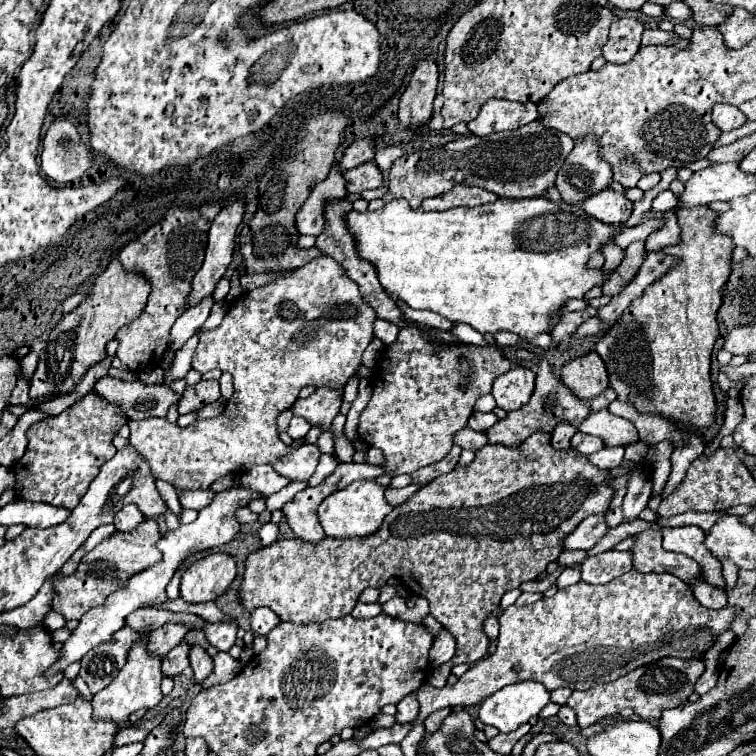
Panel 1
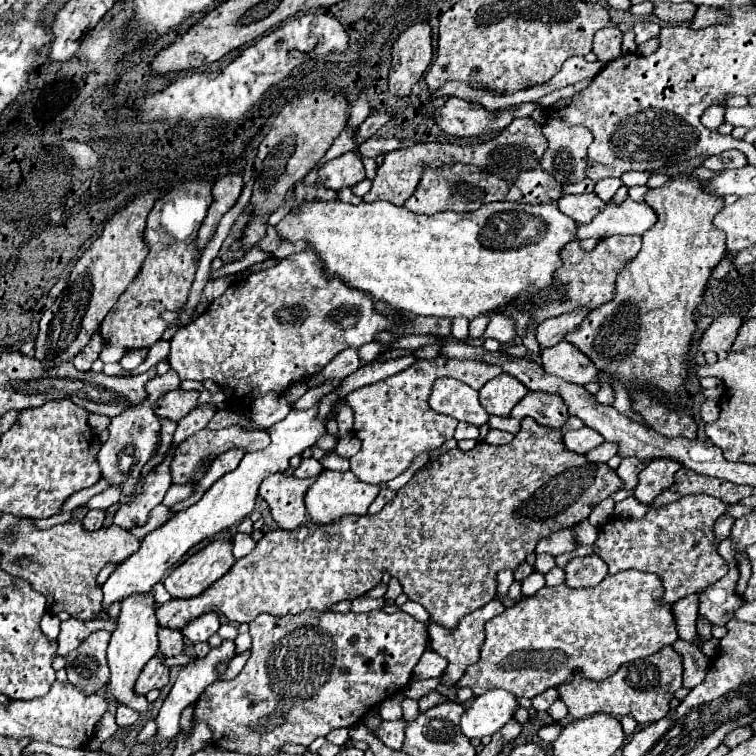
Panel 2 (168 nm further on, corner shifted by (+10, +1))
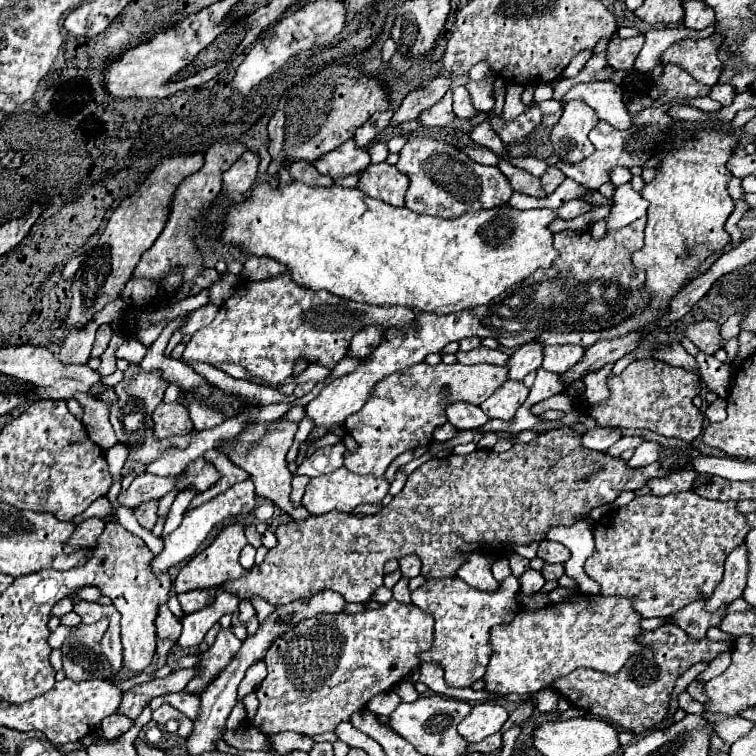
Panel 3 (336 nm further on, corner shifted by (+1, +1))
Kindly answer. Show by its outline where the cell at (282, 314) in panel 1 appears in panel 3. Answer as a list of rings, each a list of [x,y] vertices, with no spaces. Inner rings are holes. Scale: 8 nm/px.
[[[283,273],[279,277],[271,277],[267,281],[243,281],[235,293],[219,307],[217,317],[203,329],[195,331],[191,341],[185,345],[183,351],[183,363],[207,363],[207,365],[223,365],[223,363],[235,363],[247,369],[247,373],[255,379],[261,379],[269,383],[271,387],[279,387],[287,377],[293,375],[297,359],[305,357],[307,363],[323,365],[327,369],[333,369],[345,355],[347,347],[351,343],[351,337],[359,333],[359,329],[365,329],[367,325],[379,325],[383,333],[391,327],[395,329],[415,329],[417,313],[407,307],[377,307],[357,301],[347,301],[343,297],[335,297],[327,291],[313,291],[303,289],[301,285],[295,285],[291,281],[291,273]]]

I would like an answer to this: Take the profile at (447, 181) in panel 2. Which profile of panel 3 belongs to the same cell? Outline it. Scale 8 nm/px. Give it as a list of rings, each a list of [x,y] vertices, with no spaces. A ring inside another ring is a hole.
[[[409,137],[395,167],[411,179],[409,191],[405,195],[405,207],[421,215],[437,215],[443,219],[459,217],[467,211],[505,205],[515,193],[509,179],[501,173],[499,167],[479,165],[463,151],[457,151],[449,143],[437,139]]]

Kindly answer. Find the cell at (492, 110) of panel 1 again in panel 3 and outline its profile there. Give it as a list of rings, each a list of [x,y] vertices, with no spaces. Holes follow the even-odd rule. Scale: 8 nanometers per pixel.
[[[447,91],[439,103],[435,103],[431,109],[427,109],[425,113],[421,113],[419,121],[425,127],[445,127],[445,125],[449,125],[455,119],[455,113],[453,113],[451,105],[453,105],[451,91]]]

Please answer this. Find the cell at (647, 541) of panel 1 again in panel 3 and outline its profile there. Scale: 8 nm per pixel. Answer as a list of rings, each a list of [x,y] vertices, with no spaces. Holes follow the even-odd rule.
[[[693,491],[671,493],[665,497],[635,497],[629,505],[607,511],[593,525],[595,551],[585,563],[585,573],[601,585],[603,595],[637,597],[635,609],[643,617],[669,617],[691,601],[711,597],[723,577],[723,565],[727,555],[745,541],[749,529],[751,527],[737,511],[735,501],[711,501],[699,497]]]

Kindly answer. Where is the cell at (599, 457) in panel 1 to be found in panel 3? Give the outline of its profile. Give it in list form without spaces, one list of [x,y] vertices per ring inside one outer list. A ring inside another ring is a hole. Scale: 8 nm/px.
[[[621,437],[611,449],[607,449],[607,453],[611,455],[611,457],[619,457],[623,451],[627,451],[627,449],[635,449],[637,445],[641,445],[645,439],[643,437]]]

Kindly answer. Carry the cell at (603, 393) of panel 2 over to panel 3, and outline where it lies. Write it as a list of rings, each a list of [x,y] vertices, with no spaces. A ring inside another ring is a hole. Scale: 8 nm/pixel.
[[[605,365],[603,369],[599,369],[597,373],[589,373],[585,375],[585,393],[583,393],[583,403],[587,405],[599,405],[599,401],[607,401],[607,397],[611,397],[611,391],[607,389],[607,377],[611,375],[613,365]]]

